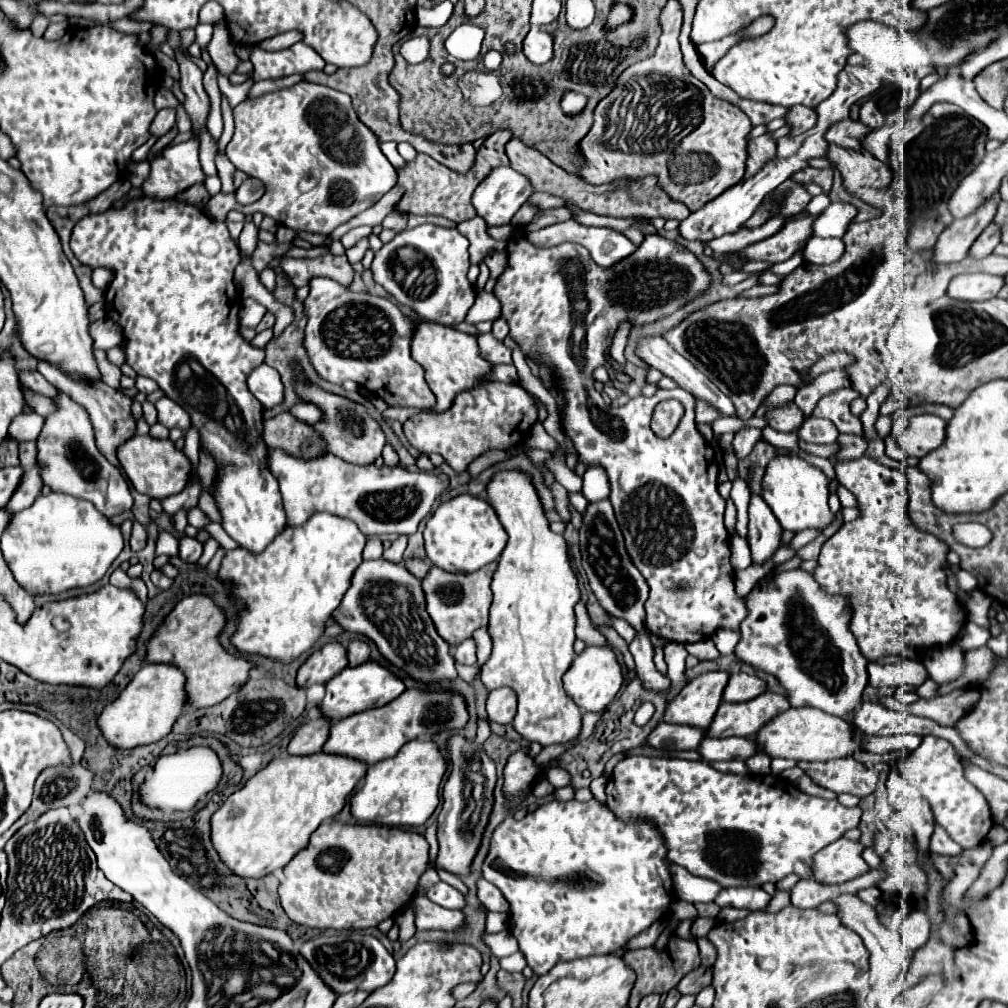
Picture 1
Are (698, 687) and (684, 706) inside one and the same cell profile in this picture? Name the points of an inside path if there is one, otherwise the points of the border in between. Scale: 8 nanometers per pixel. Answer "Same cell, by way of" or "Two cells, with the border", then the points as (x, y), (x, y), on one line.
Same cell, by way of (692, 695)

